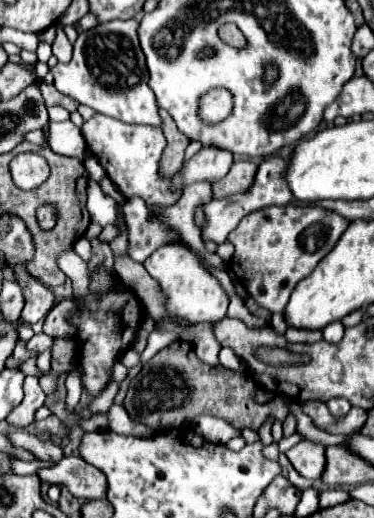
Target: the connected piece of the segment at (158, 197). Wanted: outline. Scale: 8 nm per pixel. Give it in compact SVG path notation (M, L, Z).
M96 113L92 119L84 121L82 135L88 143L90 153L100 161L106 175L114 181L114 185L126 199L138 195L146 201L148 207L152 207L154 203L172 205L180 199L180 191L170 191L170 179L158 177L158 161L166 147L166 137L162 129L152 125L130 125L120 119Z

